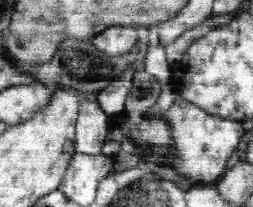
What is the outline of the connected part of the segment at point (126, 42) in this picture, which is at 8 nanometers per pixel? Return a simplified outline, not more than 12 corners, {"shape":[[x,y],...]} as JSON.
{"shape":[[110,26],[92,37],[95,48],[123,57],[138,43],[138,27]]}

